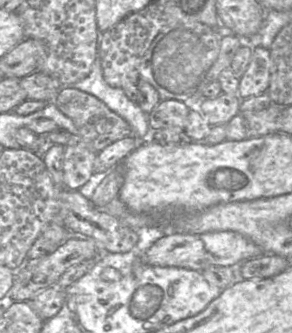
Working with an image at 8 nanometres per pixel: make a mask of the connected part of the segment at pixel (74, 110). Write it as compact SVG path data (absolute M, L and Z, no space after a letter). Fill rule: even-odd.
M64 86L58 93L55 104L59 110L69 117L77 128L76 141L83 143L88 149L98 153L112 143L132 136L128 122L117 113L110 110L97 97L74 88Z

